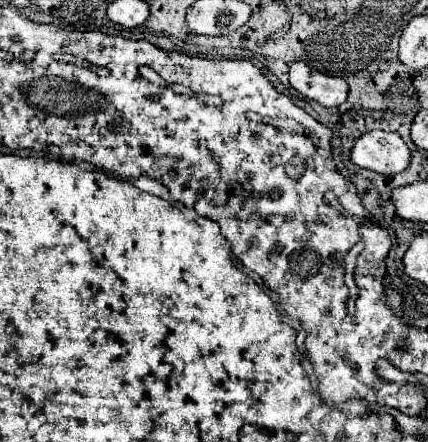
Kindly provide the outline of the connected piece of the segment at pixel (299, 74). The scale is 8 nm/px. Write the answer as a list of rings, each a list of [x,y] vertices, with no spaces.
[[[303,61],[291,63],[289,83],[305,97],[321,103],[323,107],[339,107],[347,99],[347,83],[341,77],[329,77],[309,69]]]

